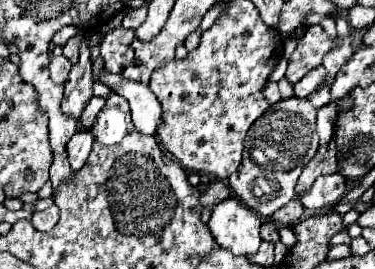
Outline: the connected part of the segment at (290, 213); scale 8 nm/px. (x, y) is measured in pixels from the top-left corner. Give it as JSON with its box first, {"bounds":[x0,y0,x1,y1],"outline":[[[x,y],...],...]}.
{"bounds":[268,200,304,228],"outline":[[[292,200],[288,206],[280,208],[276,214],[272,214],[268,218],[268,222],[274,222],[278,228],[280,226],[294,226],[294,222],[300,222],[302,214],[304,214],[304,206],[300,206],[300,200]]]}

